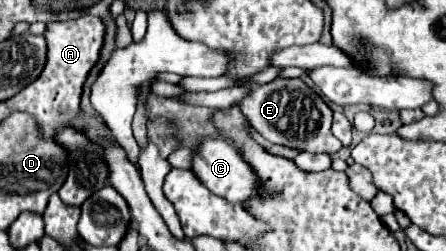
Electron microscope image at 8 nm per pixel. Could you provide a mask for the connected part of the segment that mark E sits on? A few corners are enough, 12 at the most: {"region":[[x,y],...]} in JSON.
{"region":[[299,78],[253,86],[249,126],[299,152],[341,150],[331,108]]}

